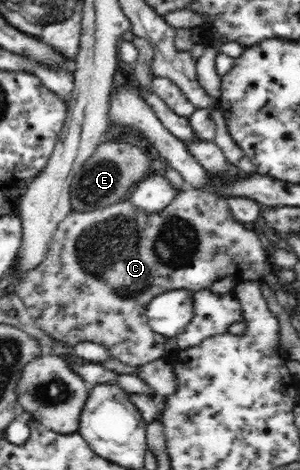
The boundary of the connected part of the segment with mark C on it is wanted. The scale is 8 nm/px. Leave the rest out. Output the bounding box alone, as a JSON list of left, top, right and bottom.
[17,188,270,367]

